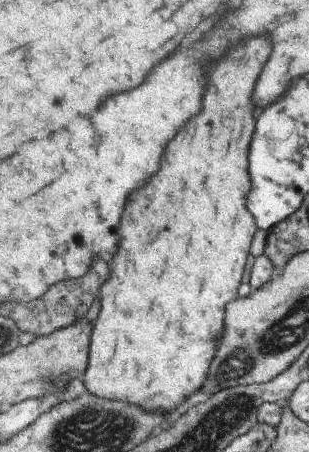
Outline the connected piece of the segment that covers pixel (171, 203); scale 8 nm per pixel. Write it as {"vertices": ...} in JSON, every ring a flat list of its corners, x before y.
{"vertices":[[262,35,258,39,254,37,254,39,240,43,238,47,234,47,234,51,230,51,230,55,226,55,226,59,220,59,218,63,212,63,206,67,206,71,210,71,210,87,206,89,206,107,202,107,202,115,198,115,198,119,194,119,194,123,188,123,182,131,178,131,172,147,166,149,166,159,162,159,162,171,158,171,158,175,154,175,154,179,150,183,146,183,146,187,142,187,142,191,138,191,138,195,134,195,134,199,130,199,126,213,122,217,122,251,118,253,118,257,114,257,114,269,112,269,112,277,110,277,108,285,101,287,104,305,102,305,102,313,100,313,96,327,94,327,94,339,90,345,90,349,92,349,90,367,86,371,86,387,90,393,94,393,98,397,120,399,120,401,130,401,134,405,144,405,146,411,164,409,162,412,168,416,171,412,174,413,180,405,183,407,184,401,206,383,210,366,217,355,217,345,225,334,227,307,230,302,240,297,238,289,240,289,240,285,244,285,242,279,246,273,244,271,246,261,248,261,248,255,251,254,253,239,259,232,255,217,251,214,250,208,246,207,248,205,246,199,248,199,248,193,252,187,248,153,250,153,250,143,252,143,252,137,256,131,254,129,254,125,256,125,254,107,256,105,254,105,252,95,254,95,254,87,258,83,258,77,264,71,270,55,272,55,272,41]]}

